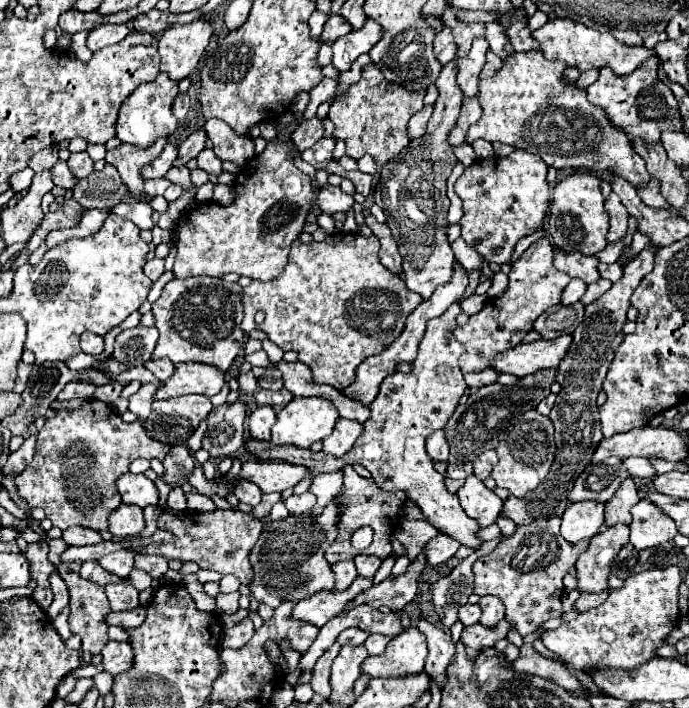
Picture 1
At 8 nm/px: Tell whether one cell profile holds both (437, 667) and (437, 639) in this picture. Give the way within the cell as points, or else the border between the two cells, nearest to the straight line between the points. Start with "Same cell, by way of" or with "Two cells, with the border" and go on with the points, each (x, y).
Same cell, by way of (446, 656)

